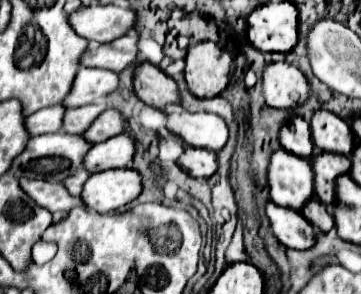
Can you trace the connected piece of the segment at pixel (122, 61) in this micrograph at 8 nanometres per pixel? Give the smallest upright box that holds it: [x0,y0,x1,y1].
[84,37,138,73]

